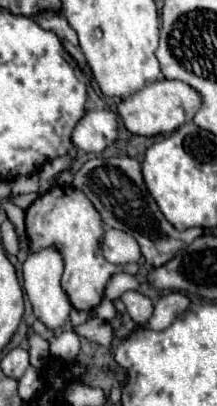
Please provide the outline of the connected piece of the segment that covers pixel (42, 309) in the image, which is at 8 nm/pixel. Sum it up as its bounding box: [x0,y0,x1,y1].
[24,249,72,331]

